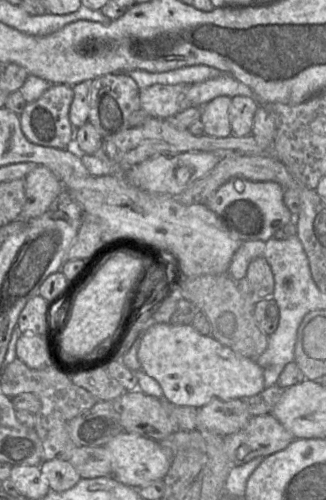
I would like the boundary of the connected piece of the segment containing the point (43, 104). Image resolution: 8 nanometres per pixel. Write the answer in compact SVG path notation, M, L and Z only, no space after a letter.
M53 84L37 100L27 103L19 115L25 137L37 145L65 150L72 142L73 126L69 111L73 96L73 86Z

